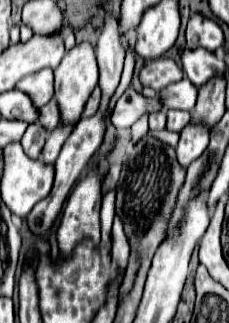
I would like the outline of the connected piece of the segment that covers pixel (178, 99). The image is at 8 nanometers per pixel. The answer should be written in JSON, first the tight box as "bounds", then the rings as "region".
{"bounds":[159,79,197,111],"region":[[[181,79],[179,83],[173,83],[173,85],[165,87],[159,93],[159,97],[161,97],[165,109],[191,111],[195,107],[195,101],[197,101],[197,87],[191,85],[191,81]]]}

